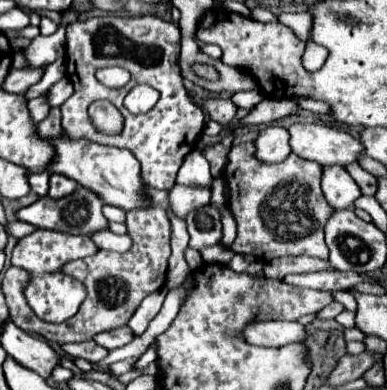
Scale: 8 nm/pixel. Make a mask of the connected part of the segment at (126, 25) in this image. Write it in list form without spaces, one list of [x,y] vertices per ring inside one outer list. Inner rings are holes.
[[[94,17],[88,21],[76,21],[66,29],[66,75],[74,85],[74,95],[60,107],[62,127],[70,139],[88,139],[98,145],[130,149],[142,165],[142,179],[154,189],[170,189],[176,183],[178,169],[184,157],[196,149],[198,137],[204,129],[204,111],[190,101],[180,69],[180,29],[178,25],[164,21],[160,17]],[[106,65],[118,65],[130,71],[130,81],[120,89],[108,89],[100,85],[94,77],[96,69]],[[146,83],[158,89],[158,103],[144,115],[132,115],[122,107],[126,93],[134,87]],[[106,99],[124,115],[124,131],[120,135],[100,135],[90,125],[88,105]]]

